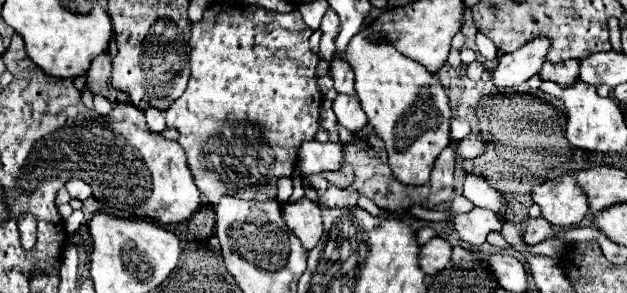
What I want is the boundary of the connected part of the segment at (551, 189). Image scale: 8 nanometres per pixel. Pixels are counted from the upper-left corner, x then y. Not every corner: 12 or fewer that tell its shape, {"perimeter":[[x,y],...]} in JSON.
{"perimeter":[[574,174],[534,186],[532,202],[556,228],[588,214]]}

